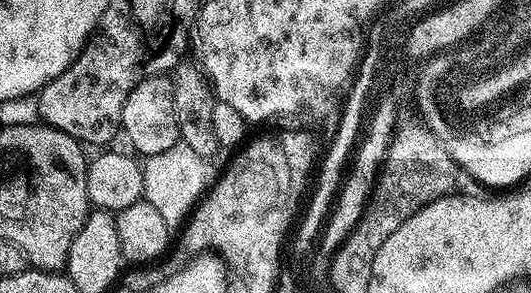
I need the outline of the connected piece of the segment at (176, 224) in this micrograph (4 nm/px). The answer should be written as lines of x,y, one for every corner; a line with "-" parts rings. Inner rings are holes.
185,143
174,144
169,150
161,150
161,154
153,154
142,161
143,165
143,199
148,200
165,218
172,228
178,229
190,217
194,207
203,199
212,183
211,168
208,157
197,154

